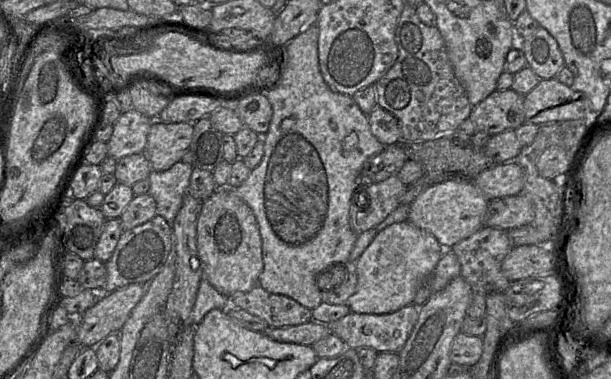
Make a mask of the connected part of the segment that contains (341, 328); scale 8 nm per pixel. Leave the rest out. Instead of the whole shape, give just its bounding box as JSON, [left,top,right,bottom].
[329,304,419,353]

